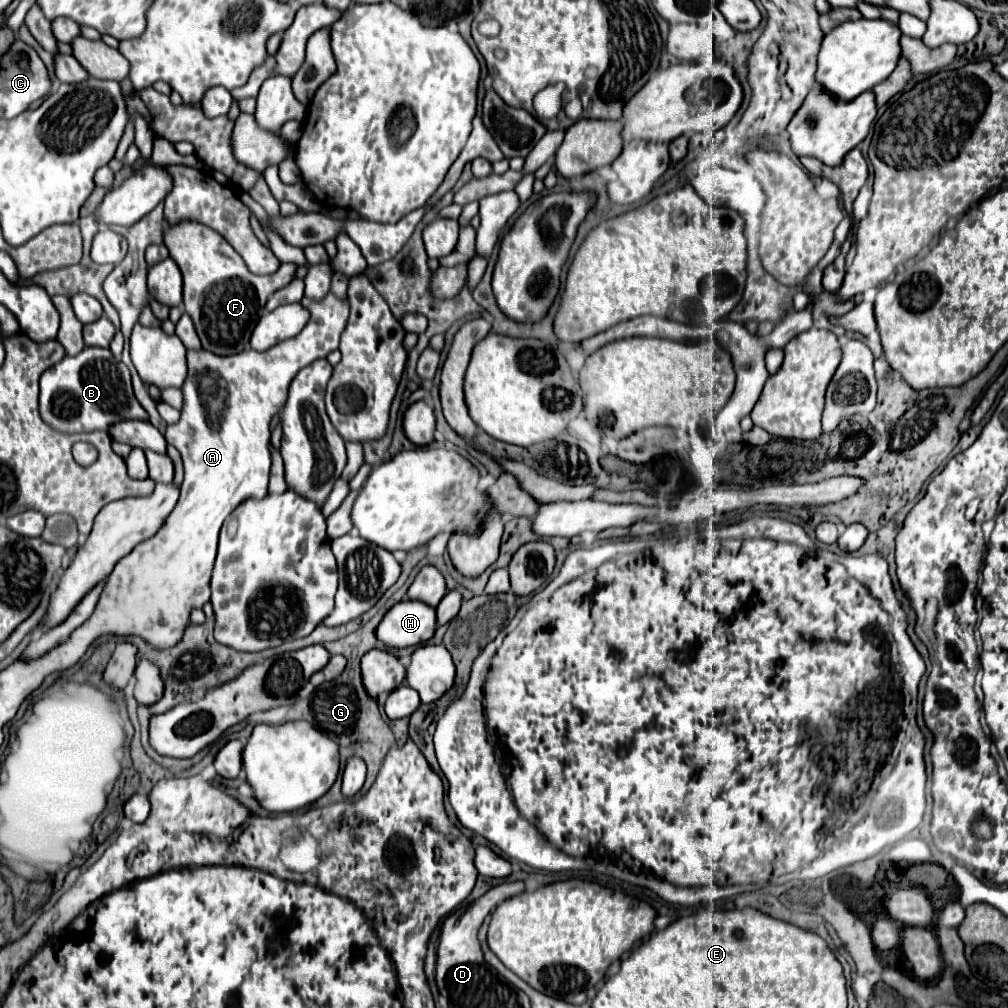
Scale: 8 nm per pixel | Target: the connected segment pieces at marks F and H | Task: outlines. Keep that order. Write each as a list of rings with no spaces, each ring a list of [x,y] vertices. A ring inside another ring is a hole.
[[[196,222],[168,228],[164,244],[170,250],[170,258],[182,270],[184,306],[202,340],[202,348],[218,356],[240,354],[250,346],[252,330],[264,314],[268,296],[290,284],[296,272],[294,264],[282,264],[272,276],[256,276],[248,272],[244,260],[218,232]]]
[[[404,600],[386,612],[376,636],[392,648],[404,648],[428,642],[436,626],[436,610],[432,606],[418,600]]]

